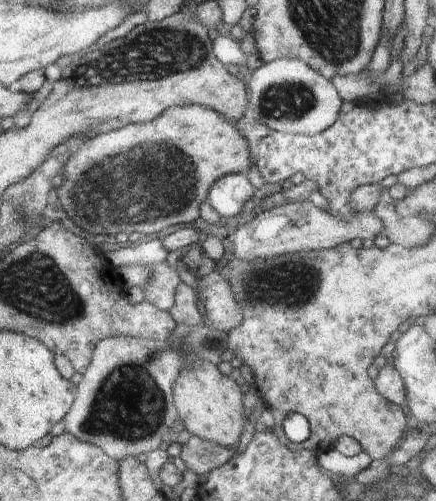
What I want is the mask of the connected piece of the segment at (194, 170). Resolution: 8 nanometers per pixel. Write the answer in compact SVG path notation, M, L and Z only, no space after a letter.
M198 104L169 107L148 123L121 124L116 129L98 134L94 139L84 139L80 149L66 161L62 171L62 185L54 189L52 199L62 206L66 215L80 229L94 235L106 233L102 229L114 221L126 221L128 225L138 227L150 219L150 200L156 219L152 221L154 227L165 229L177 224L192 223L198 219L200 203L207 199L213 183L226 174L248 173L253 153L255 151L238 133L235 124L228 123L214 109L200 107Z

